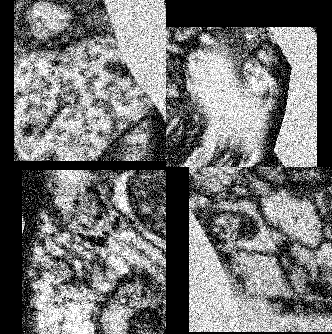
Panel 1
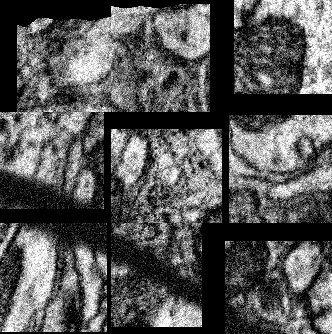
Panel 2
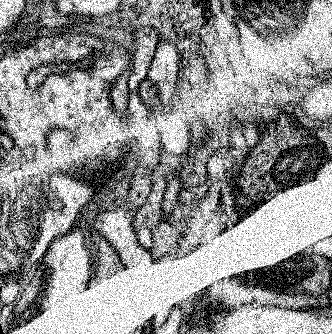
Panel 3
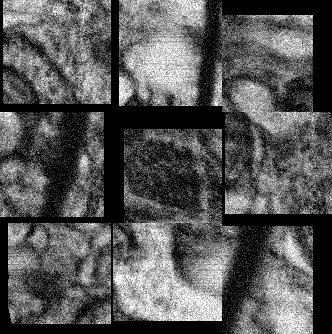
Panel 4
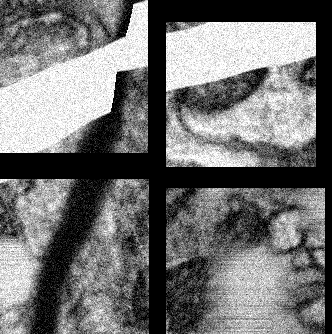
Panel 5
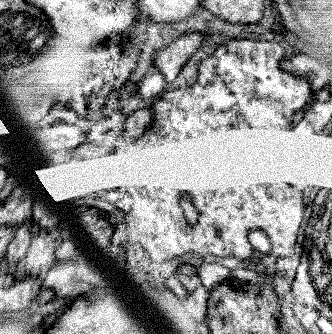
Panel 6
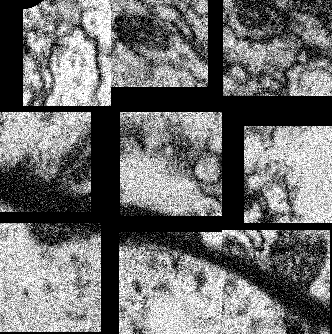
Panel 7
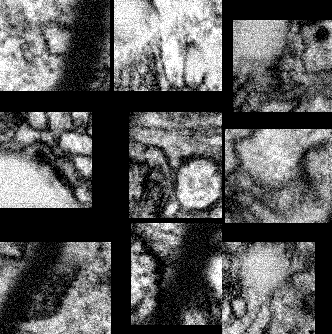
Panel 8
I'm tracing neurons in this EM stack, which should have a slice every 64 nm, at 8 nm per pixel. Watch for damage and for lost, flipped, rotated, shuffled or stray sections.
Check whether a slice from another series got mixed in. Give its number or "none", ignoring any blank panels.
7

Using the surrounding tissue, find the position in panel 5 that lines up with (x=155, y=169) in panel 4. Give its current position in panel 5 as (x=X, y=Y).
(x=201, y=285)

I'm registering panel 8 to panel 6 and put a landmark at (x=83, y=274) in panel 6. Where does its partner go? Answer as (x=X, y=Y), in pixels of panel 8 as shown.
(x=14, y=135)

